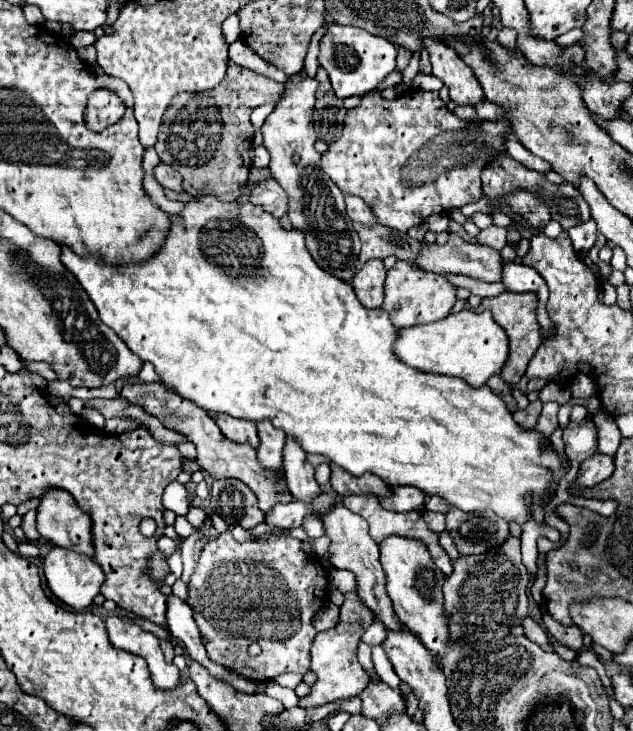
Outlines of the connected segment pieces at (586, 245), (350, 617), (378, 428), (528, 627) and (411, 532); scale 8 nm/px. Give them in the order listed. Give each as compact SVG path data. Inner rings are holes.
M591 219L589 223L581 223L581 225L573 227L573 231L569 231L569 237L573 241L573 249L577 251L577 257L579 259L585 259L587 253L593 249L595 241L597 241L595 221Z
M347 593L345 595L345 603L341 607L341 621L337 623L337 627L317 633L313 645L311 645L311 671L317 675L315 683L311 685L311 693L299 699L299 707L303 709L315 709L319 705L325 703L333 703L333 701L343 701L349 697L359 695L367 683L369 683L369 675L365 675L363 667L357 661L357 645L359 641L367 643L370 646L380 645L386 638L387 630L384 625L374 620L371 625L373 615L369 615L369 609L357 599L355 593ZM367 627L369 627L367 629ZM363 631L366 632L363 634Z
M197 193L191 201L187 201L185 203L185 207L183 207L183 211L179 213L179 215L169 215L169 231L167 231L167 237L165 237L165 241L163 241L163 245L159 247L159 251L157 253L153 253L149 259L145 259L143 263L131 263L131 265L121 265L121 267L113 267L113 265L107 265L107 263L101 263L101 259L97 257L97 255L77 255L71 247L65 247L65 245L59 245L61 247L61 263L77 277L77 281L81 283L81 287L87 291L87 295L89 295L89 299L95 303L95 307L97 307L97 311L99 311L99 317L101 317L101 321L105 323L105 325L109 325L121 339L123 339L123 343L135 353L135 355L139 355L143 361L149 361L153 367L155 367L155 371L157 371L157 375L167 383L167 385L173 385L175 389L177 389L177 393L181 395L181 397L185 397L185 399L189 399L189 401L193 401L195 405L199 405L201 409L205 409L205 411L213 411L213 413L227 413L227 415L231 415L231 417L237 417L237 419L249 419L249 421L261 421L261 419L269 419L275 427L279 427L279 429L283 429L289 437L293 437L293 439L297 439L299 443L301 443L301 447L307 451L307 453L319 453L319 455L325 455L325 457L329 457L335 465L339 465L339 467L343 467L345 471L349 471L349 473L353 473L353 475L363 475L363 473L367 473L367 471L371 471L371 473L375 473L377 477L381 477L387 485L391 485L391 487L399 487L399 485L411 485L411 487L417 487L417 489L421 489L423 493L427 493L427 495L439 495L439 497L443 497L449 505L453 505L453 507L461 507L461 511L485 511L485 509L491 509L491 511L495 511L501 519L505 519L507 523L511 523L511 521L517 521L519 525L523 525L529 517L531 517L531 511L533 511L533 517L535 517L535 521L539 523L539 525L543 525L545 523L545 511L543 511L543 507L549 503L549 497L545 497L545 489L547 487L555 487L557 483L559 483L559 479L567 473L567 469L569 469L569 461L561 461L559 457L557 457L557 453L553 451L553 445L549 445L545 451L541 451L541 447L543 447L543 435L539 435L537 431L521 431L519 427L517 427L517 423L515 423L515 419L513 419L513 415L507 411L507 407L505 407L505 403L501 401L501 397L499 395L495 395L487 385L481 385L481 387L477 387L477 389L473 389L473 387L469 387L465 381L461 381L461 379L457 379L457 377L445 377L445 375L435 375L435 373L425 373L425 371L419 371L419 369L411 369L411 367L407 367L405 363L401 363L395 355L393 355L393 343L395 343L395 339L397 339L397 329L393 327L393 323L389 321L389 315L387 315L387 311L385 309L365 309L361 303L359 303L359 299L355 297L355 291L353 291L353 287L349 285L349 283L345 283L345 281L341 281L341 279L337 279L337 277L333 277L333 275L329 275L327 271L323 271L315 261L313 261L313 257L309 255L309 251L307 251L307 245L305 245L305 231L297 231L297 229L291 229L291 231L287 231L287 229L283 229L283 225L279 223L279 219L277 217L273 217L271 213L267 213L261 205L253 205L253 203L245 203L245 201L233 201L233 203L227 203L227 201L221 201L221 199L217 199L215 195L207 195L207 193ZM525 493L533 493L533 505L529 507L527 503L525 503Z
M529 615L521 619L521 627L523 627L523 631L525 631L525 637L527 637L527 639L535 641L539 647L543 647L543 649L547 649L547 651L553 651L553 649L551 649L551 645L549 645L549 637L547 637L545 629L543 629L539 623L535 623Z
M345 495L345 497L341 499L341 505L347 507L349 511L361 515L361 517L369 523L369 535L375 539L375 543L381 543L381 541L383 541L385 537L389 537L389 535L403 535L403 537L409 537L409 539L423 541L423 543L427 545L427 549L429 549L435 565L439 567L439 571L443 571L443 575L449 575L449 573L453 571L451 559L449 559L447 553L439 547L439 535L433 533L433 531L425 525L421 513L417 513L417 511L407 511L407 513L385 511L385 509L379 505L379 501L377 501L375 495Z

